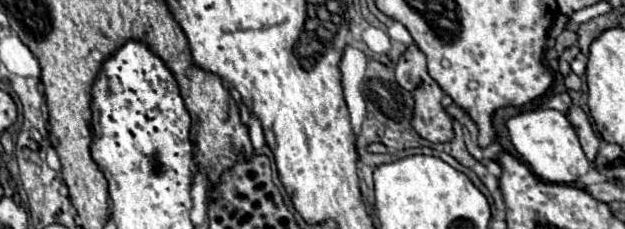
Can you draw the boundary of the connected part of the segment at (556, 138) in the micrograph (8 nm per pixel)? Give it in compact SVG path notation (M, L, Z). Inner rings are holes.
M544 109L544 111L526 111L506 121L510 141L520 157L530 165L530 169L546 183L574 183L580 175L588 173L590 163L580 147L578 135L566 115Z

